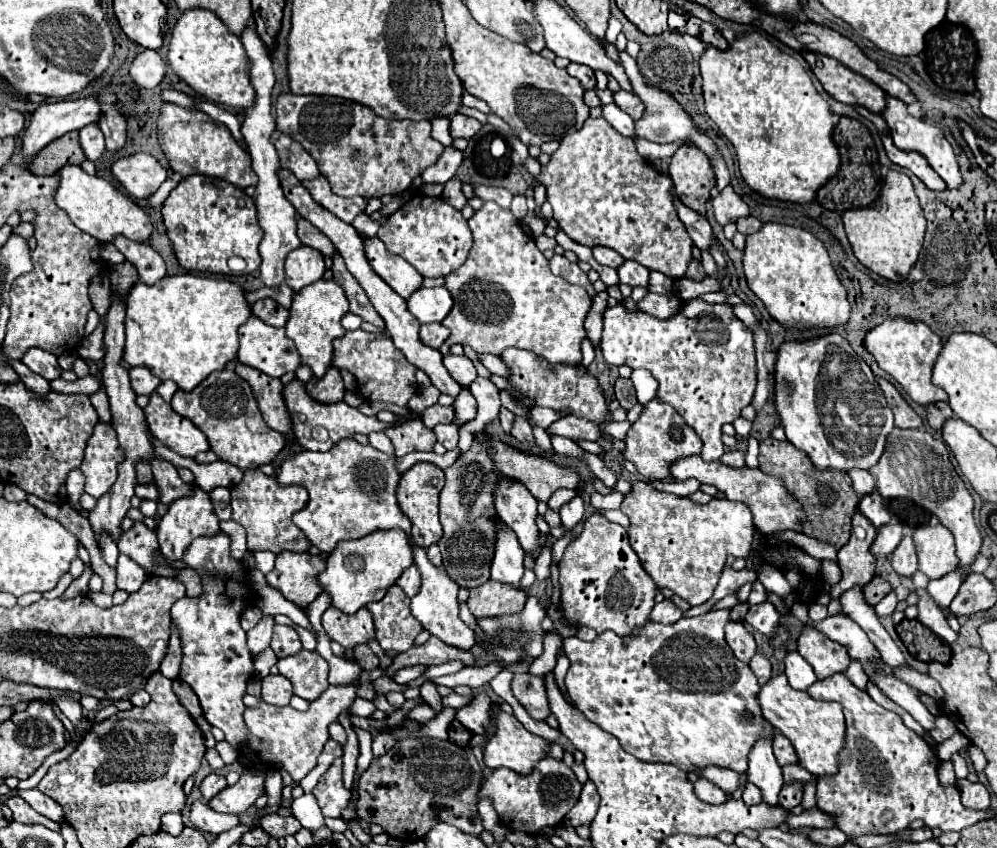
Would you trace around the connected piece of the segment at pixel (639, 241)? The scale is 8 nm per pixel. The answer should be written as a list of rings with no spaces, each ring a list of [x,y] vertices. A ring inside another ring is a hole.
[[[588,119],[580,131],[564,135],[536,181],[546,187],[554,219],[572,241],[610,247],[670,279],[686,275],[694,243],[674,209],[672,179],[640,157],[634,141],[612,129],[606,119]]]

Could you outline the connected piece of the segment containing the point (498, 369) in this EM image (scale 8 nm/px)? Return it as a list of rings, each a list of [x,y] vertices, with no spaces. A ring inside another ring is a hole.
[[[478,355],[480,357],[480,361],[482,361],[482,365],[492,373],[492,375],[498,375],[498,377],[508,377],[508,371],[510,369],[506,369],[506,365],[502,365],[502,359],[500,357],[494,357],[494,355]]]

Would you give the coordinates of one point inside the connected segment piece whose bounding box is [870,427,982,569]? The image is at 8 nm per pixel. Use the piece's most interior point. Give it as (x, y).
(916, 465)

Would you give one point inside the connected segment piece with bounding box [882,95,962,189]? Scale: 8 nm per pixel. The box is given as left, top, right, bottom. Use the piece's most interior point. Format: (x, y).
(910, 134)

